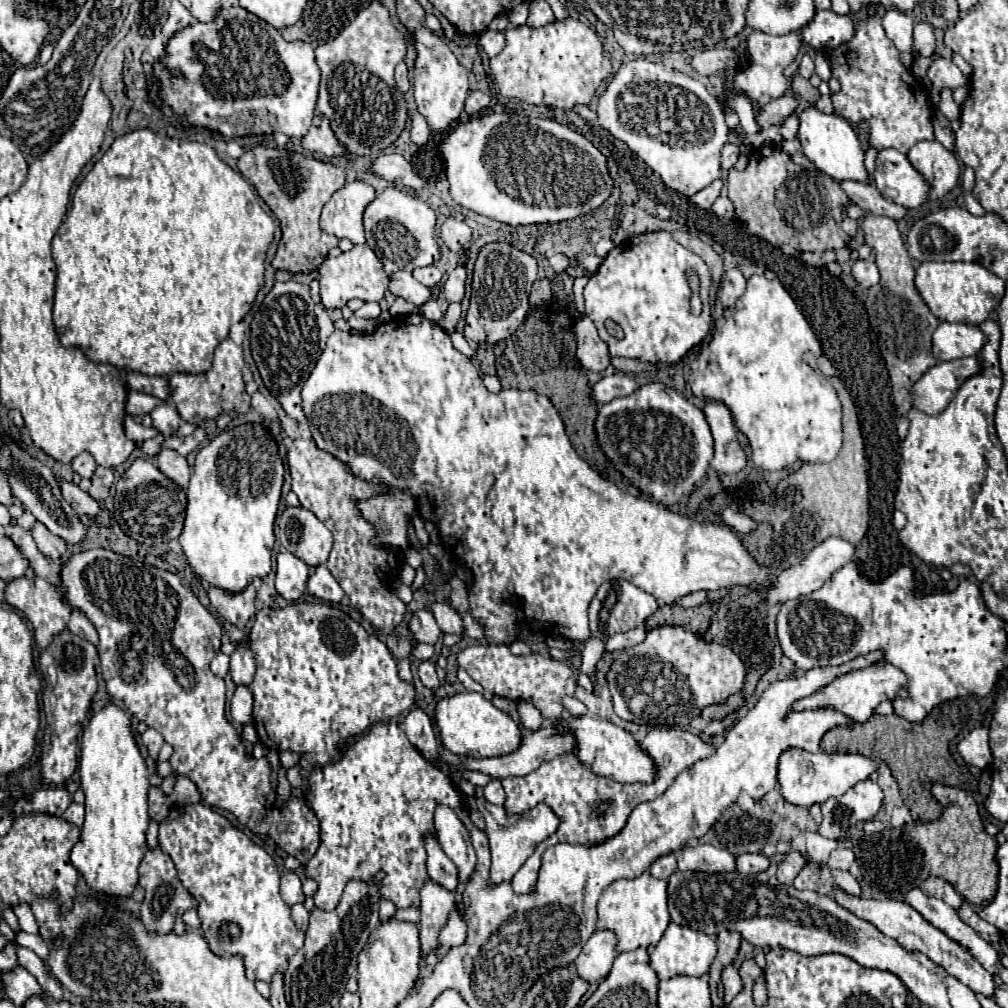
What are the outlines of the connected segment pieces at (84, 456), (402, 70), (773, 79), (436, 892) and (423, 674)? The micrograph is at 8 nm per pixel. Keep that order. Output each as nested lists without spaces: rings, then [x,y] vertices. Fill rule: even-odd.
[[[81,453],[81,455],[77,455],[75,461],[73,461],[73,471],[79,473],[81,477],[91,479],[91,475],[95,473],[95,469],[97,469],[97,463],[95,463],[95,459],[91,457],[91,453]]]
[[[399,63],[397,67],[395,67],[395,81],[397,81],[397,87],[399,87],[399,91],[401,93],[407,93],[409,91],[409,75],[407,75],[407,67],[405,67],[405,63]]]
[[[753,31],[747,39],[749,43],[749,55],[751,55],[751,65],[735,75],[733,83],[735,83],[735,89],[745,93],[757,107],[763,107],[765,103],[781,97],[787,89],[787,79],[783,75],[783,69],[797,57],[797,51],[799,51],[799,45],[801,45],[801,39],[799,39],[799,33],[787,33],[787,35],[769,35],[769,33],[763,33],[763,31]]]
[[[427,881],[421,889],[421,921],[419,941],[423,957],[437,947],[439,931],[445,927],[449,913],[455,909],[455,895],[433,881]]]
[[[421,661],[421,665],[419,665],[419,677],[421,677],[421,681],[423,681],[425,687],[429,687],[429,689],[437,689],[439,687],[439,679],[437,679],[435,663],[433,661]]]

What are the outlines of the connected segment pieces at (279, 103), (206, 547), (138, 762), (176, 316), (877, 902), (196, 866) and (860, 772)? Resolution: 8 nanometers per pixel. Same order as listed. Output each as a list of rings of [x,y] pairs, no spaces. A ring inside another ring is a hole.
[[[221,7],[219,15],[215,15],[215,19],[211,23],[195,21],[189,27],[185,27],[183,31],[177,31],[169,39],[169,43],[165,45],[163,59],[153,63],[153,75],[159,81],[159,97],[161,97],[163,105],[171,107],[173,113],[179,115],[179,121],[181,121],[183,127],[203,127],[203,129],[219,131],[223,137],[229,137],[229,139],[245,137],[245,135],[259,135],[259,129],[279,131],[279,133],[283,133],[287,137],[301,139],[311,127],[313,113],[315,113],[315,101],[317,101],[317,89],[319,89],[319,67],[317,67],[315,57],[313,57],[313,47],[309,43],[303,43],[303,41],[285,41],[275,27],[271,27],[265,21],[261,21],[257,15],[249,13],[243,7]]]
[[[239,425],[211,439],[199,453],[193,465],[187,511],[179,543],[187,557],[193,575],[207,587],[219,587],[231,595],[243,591],[255,577],[265,577],[271,571],[271,549],[275,543],[273,523],[279,507],[283,485],[283,461],[277,451],[277,441],[263,425]]]
[[[117,703],[105,705],[83,731],[81,789],[85,793],[85,823],[79,843],[71,849],[71,863],[83,875],[87,887],[97,893],[131,897],[137,887],[137,869],[147,847],[147,765],[131,733],[131,715]]]
[[[149,129],[125,133],[113,141],[109,151],[93,165],[93,169],[77,185],[71,199],[71,209],[57,229],[51,249],[57,263],[53,323],[63,347],[77,347],[93,363],[107,363],[117,369],[127,369],[143,375],[169,377],[171,369],[179,373],[205,373],[211,369],[215,347],[227,339],[229,327],[239,323],[253,307],[255,295],[263,285],[265,253],[273,241],[273,219],[261,209],[253,185],[237,171],[233,171],[217,153],[203,143],[178,140],[175,137],[157,137]]]
[[[835,887],[833,889],[833,899],[849,909],[853,915],[873,923],[883,935],[887,937],[893,937],[897,939],[897,943],[909,951],[921,951],[925,953],[929,959],[933,959],[937,965],[941,965],[943,969],[947,969],[949,975],[957,977],[961,983],[965,983],[967,987],[971,987],[975,993],[983,993],[985,997],[993,997],[997,985],[993,981],[993,975],[989,971],[985,971],[973,957],[971,953],[961,947],[959,943],[951,941],[943,931],[939,931],[937,927],[933,927],[929,921],[925,921],[911,905],[903,903],[903,901],[891,899],[891,898],[880,898],[880,899],[867,899],[866,897],[859,897],[859,895],[851,895],[847,891],[843,891],[841,887]]]
[[[173,805],[169,815],[159,823],[159,847],[173,859],[183,887],[195,897],[203,937],[211,951],[219,957],[239,955],[245,961],[247,977],[251,981],[271,983],[275,973],[283,973],[289,959],[303,947],[303,931],[291,919],[291,907],[279,895],[277,863],[263,847],[251,841],[227,817],[213,811],[209,805]]]
[[[787,749],[779,757],[779,771],[777,781],[781,787],[781,795],[785,801],[801,807],[809,807],[813,803],[825,803],[829,797],[843,795],[849,787],[853,787],[859,781],[865,781],[873,771],[877,769],[875,761],[869,757],[863,757],[859,753],[809,753],[803,749]]]

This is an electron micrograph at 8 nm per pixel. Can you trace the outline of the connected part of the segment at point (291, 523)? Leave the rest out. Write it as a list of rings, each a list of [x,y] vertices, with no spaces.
[[[287,507],[279,521],[279,543],[283,549],[303,559],[307,565],[323,565],[333,547],[331,531],[303,507]]]

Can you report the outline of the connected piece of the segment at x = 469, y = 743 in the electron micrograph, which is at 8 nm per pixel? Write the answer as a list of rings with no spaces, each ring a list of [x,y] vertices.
[[[457,693],[453,697],[443,697],[437,701],[435,709],[435,721],[439,727],[439,735],[443,745],[459,755],[459,757],[499,757],[513,753],[519,743],[519,727],[517,723],[503,711],[499,711],[491,701],[487,701],[481,693]]]

